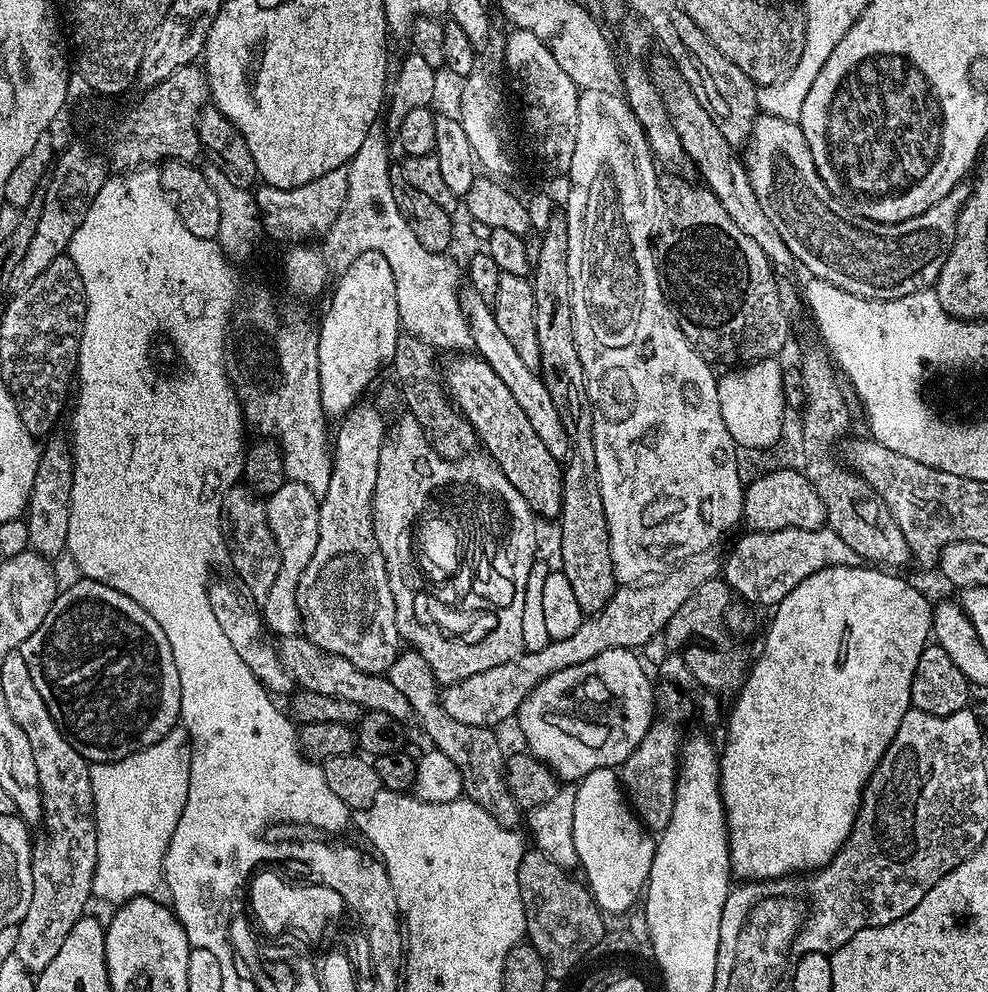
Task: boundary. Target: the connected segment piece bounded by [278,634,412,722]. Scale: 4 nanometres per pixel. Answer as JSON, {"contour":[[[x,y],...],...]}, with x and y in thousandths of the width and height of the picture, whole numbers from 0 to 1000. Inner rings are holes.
{"contour":[[[307,639],[282,642],[281,652],[285,671],[289,671],[297,686],[307,697],[334,700],[334,704],[350,704],[350,708],[358,708],[368,718],[390,718],[395,720],[395,724],[406,728],[412,727],[417,722],[417,713],[411,700],[405,699],[393,685],[392,680],[377,681],[373,677],[362,675],[358,667],[328,657],[322,651],[315,649]]]}

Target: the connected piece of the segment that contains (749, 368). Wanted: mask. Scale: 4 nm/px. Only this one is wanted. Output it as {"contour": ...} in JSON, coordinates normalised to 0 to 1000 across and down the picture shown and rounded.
{"contour":[[[785,361],[763,363],[748,373],[737,373],[726,382],[727,409],[731,409],[731,425],[739,433],[739,442],[753,454],[780,453],[793,441],[796,430],[796,408],[793,395],[795,368]]]}

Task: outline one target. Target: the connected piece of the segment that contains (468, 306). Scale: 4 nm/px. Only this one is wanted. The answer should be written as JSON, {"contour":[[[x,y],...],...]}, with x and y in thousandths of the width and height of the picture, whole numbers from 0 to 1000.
{"contour":[[[474,292],[469,295],[468,305],[470,320],[476,329],[478,351],[481,358],[485,359],[487,363],[491,363],[496,369],[496,373],[500,373],[500,377],[504,377],[504,381],[508,381],[508,385],[512,385],[516,397],[520,397],[520,402],[532,416],[532,421],[536,424],[540,438],[545,438],[545,442],[551,447],[553,454],[557,454],[557,458],[561,458],[563,464],[574,465],[573,433],[569,429],[569,421],[565,421],[565,413],[561,410],[561,404],[557,402],[557,393],[553,393],[551,382],[547,380],[546,374],[539,368],[528,365],[528,361],[524,361],[524,353],[520,353],[516,341],[512,341],[512,337],[508,337],[507,331],[504,330],[495,303],[489,302],[483,294]]]}

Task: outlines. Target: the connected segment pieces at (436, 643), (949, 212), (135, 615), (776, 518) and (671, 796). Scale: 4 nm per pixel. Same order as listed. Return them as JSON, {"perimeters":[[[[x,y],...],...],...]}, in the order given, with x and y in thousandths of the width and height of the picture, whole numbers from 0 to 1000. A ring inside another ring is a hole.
{"perimeters":[[[[410,418],[409,424],[396,436],[395,443],[385,455],[383,466],[383,486],[377,503],[377,529],[391,567],[395,591],[401,608],[401,626],[406,646],[427,659],[446,691],[462,690],[476,679],[488,679],[496,671],[508,671],[531,656],[530,619],[532,609],[522,609],[514,619],[510,619],[510,629],[484,651],[472,653],[468,649],[457,649],[449,645],[449,629],[419,627],[417,621],[417,593],[447,593],[457,587],[464,573],[480,575],[480,581],[516,581],[522,587],[522,520],[532,522],[532,528],[540,519],[537,510],[516,490],[512,478],[502,471],[493,458],[472,459],[463,464],[449,464],[437,452],[437,447],[425,432],[419,420]]],[[[776,115],[766,116],[761,135],[752,150],[751,160],[759,179],[759,188],[763,188],[763,196],[767,196],[767,208],[775,212],[775,220],[783,224],[787,236],[797,242],[799,259],[803,263],[807,262],[816,273],[822,274],[818,276],[825,281],[840,284],[878,302],[908,302],[917,300],[917,296],[933,294],[946,287],[955,261],[964,251],[964,241],[968,239],[968,221],[972,219],[972,208],[982,197],[979,189],[970,188],[957,196],[953,204],[941,208],[941,212],[904,226],[890,226],[876,218],[868,218],[832,183],[809,124]]],[[[78,584],[78,589],[73,589],[69,594],[62,596],[58,600],[57,608],[51,611],[51,619],[43,623],[43,631],[26,643],[26,647],[19,652],[22,663],[26,663],[26,671],[30,674],[30,683],[34,683],[34,693],[38,695],[38,700],[43,700],[43,708],[47,708],[47,716],[51,716],[51,724],[63,736],[63,740],[83,760],[85,765],[93,770],[110,770],[116,766],[128,764],[148,752],[156,752],[164,744],[172,740],[172,736],[183,729],[182,725],[182,689],[180,688],[180,671],[176,671],[176,659],[172,655],[172,647],[168,647],[168,639],[164,639],[164,631],[140,611],[128,599],[115,595],[98,585]]],[[[782,471],[780,475],[774,475],[754,491],[752,527],[757,527],[756,531],[763,536],[782,536],[797,532],[824,534],[835,531],[832,502],[828,502],[828,494],[820,490],[814,477],[788,471]]],[[[668,724],[661,725],[654,744],[650,744],[650,748],[646,748],[642,760],[638,760],[638,764],[634,764],[634,768],[629,770],[626,775],[628,789],[634,799],[634,805],[640,818],[644,820],[648,830],[653,835],[664,841],[672,838],[672,834],[678,829],[678,821],[682,817],[684,783],[686,781],[686,751],[689,746],[690,741],[688,742],[682,727],[668,726]]]]}

